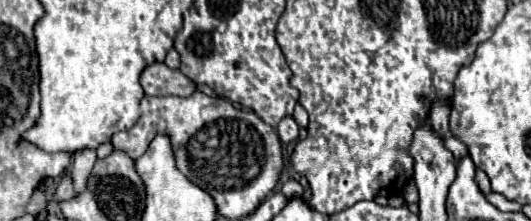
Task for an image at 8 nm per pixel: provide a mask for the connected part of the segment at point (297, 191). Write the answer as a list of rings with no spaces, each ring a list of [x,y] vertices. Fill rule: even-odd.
[[[294,179],[287,181],[282,187],[282,193],[290,198],[300,198],[304,193],[303,187]]]

